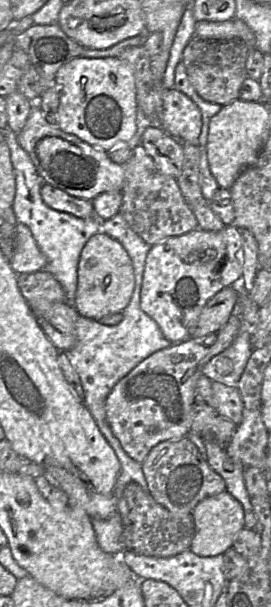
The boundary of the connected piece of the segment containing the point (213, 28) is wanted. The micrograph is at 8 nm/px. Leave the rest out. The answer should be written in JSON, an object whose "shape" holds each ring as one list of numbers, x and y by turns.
{"shape":[[236,17,223,22,198,21,194,37,210,40,240,39,251,48,255,44,255,35,251,28]]}

